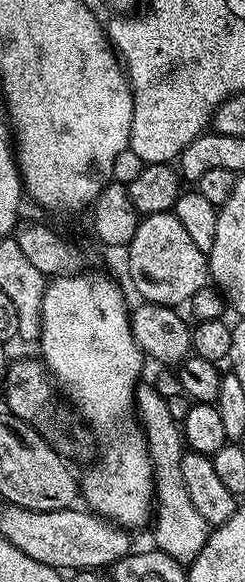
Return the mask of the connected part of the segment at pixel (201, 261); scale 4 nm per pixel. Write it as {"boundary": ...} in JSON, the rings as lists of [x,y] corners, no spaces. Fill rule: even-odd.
{"boundary":[[[173,211],[145,214],[136,227],[136,235],[132,235],[128,252],[126,265],[130,268],[130,281],[143,302],[182,307],[208,283],[210,267],[207,254],[196,247],[196,242],[187,235]]]}

